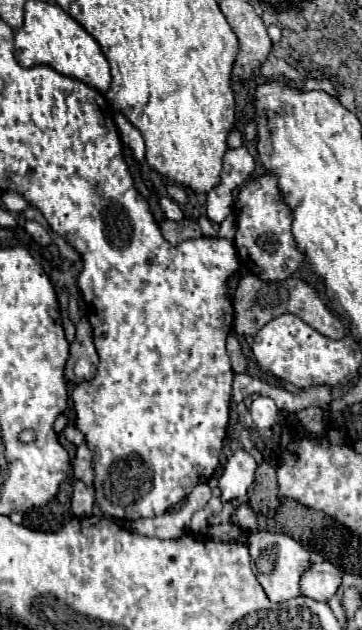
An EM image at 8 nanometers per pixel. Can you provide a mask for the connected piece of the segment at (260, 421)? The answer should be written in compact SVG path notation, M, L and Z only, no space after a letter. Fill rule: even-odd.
M253 396L253 404L249 408L253 422L259 428L273 428L277 424L277 414L279 408L275 406L275 402L271 398L265 396Z

